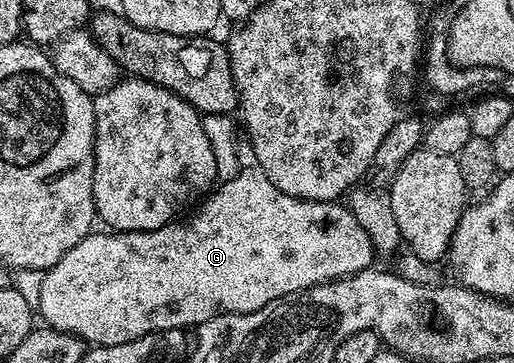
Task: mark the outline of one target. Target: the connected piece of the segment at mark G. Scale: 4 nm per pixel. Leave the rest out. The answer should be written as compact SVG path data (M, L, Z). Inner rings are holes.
M256 165L242 166L236 175L226 178L189 217L190 219L186 223L174 221L167 224L166 227L160 227L154 231L113 231L112 233L105 233L109 235L90 233L83 241L79 241L79 245L75 245L75 249L67 252L54 267L49 268L48 271L42 274L41 292L39 293L40 318L42 315L45 318L42 320L53 330L62 331L68 335L76 335L78 339L93 347L123 345L136 339L142 339L143 336L150 335L153 331L166 331L172 327L182 329L190 327L189 329L193 329L200 324L206 323L208 319L216 315L242 315L248 311L258 311L263 309L263 305L281 299L285 295L314 287L320 283L327 283L330 279L344 279L360 271L370 270L374 266L375 252L371 237L367 237L363 225L359 225L359 221L355 221L355 217L344 202L320 203L310 199L291 197L287 193L280 191L275 185L271 185L267 173L263 173L263 169Z

